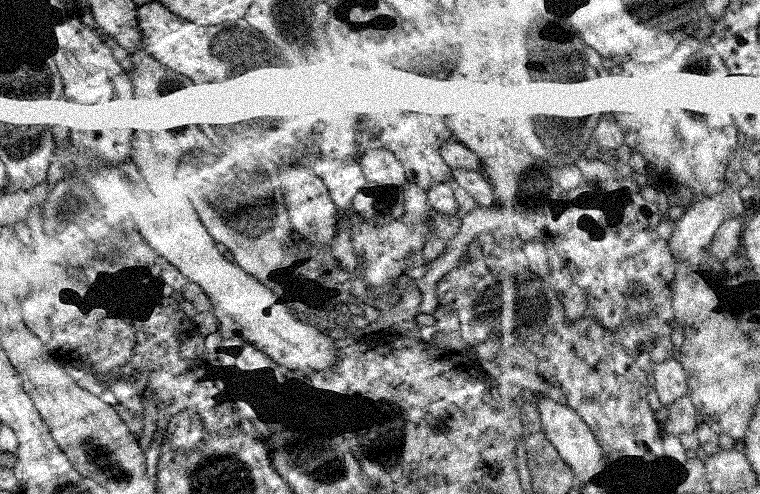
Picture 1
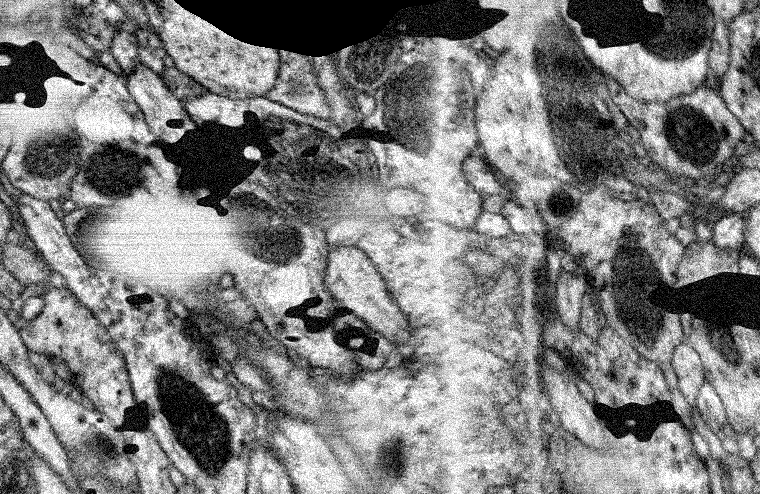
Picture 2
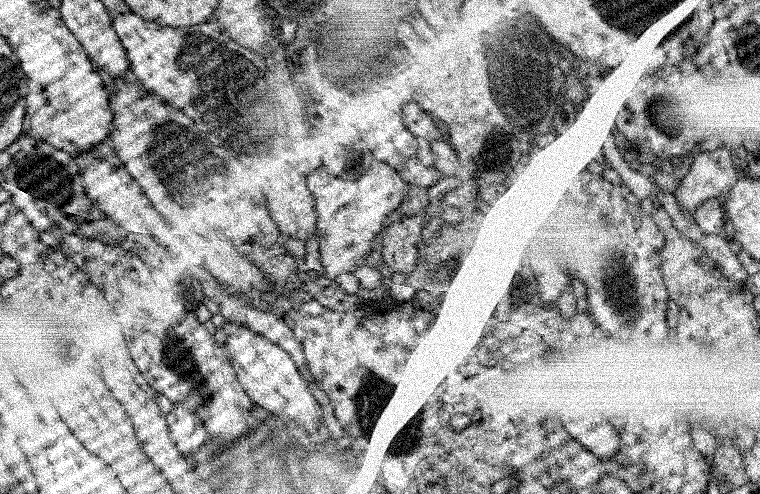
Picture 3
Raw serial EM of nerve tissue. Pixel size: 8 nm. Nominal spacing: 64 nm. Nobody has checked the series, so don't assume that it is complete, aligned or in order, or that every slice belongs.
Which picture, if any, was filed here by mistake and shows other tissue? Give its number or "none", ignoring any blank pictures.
none

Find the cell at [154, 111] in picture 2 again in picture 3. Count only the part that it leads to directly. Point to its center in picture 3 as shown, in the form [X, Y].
[86, 17]

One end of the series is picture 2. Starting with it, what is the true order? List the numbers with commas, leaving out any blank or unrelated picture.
2, 3, 1

